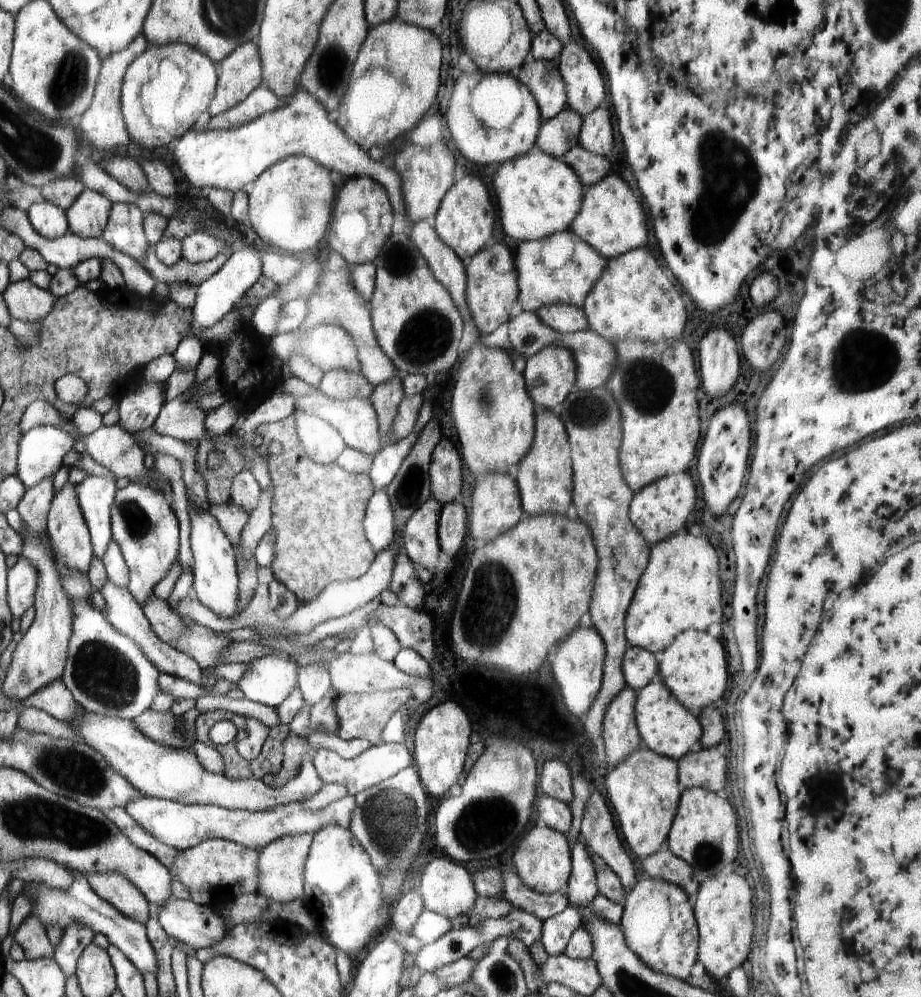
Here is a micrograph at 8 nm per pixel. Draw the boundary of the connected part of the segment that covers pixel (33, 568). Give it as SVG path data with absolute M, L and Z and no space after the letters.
M18 556L18 562L14 566L7 568L7 600L10 610L12 610L13 618L20 619L25 616L25 613L36 603L37 588L40 580L41 574L38 573L37 566L30 561L28 556Z

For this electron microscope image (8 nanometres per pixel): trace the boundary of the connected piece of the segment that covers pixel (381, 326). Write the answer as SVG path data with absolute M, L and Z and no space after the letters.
M395 214L393 218L390 239L373 261L375 288L369 303L372 327L379 348L399 374L440 374L460 361L458 347L463 334L462 316L414 245L410 236L413 224L402 218L402 214Z

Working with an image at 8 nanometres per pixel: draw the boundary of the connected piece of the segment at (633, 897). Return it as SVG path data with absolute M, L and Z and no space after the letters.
M648 878L636 882L622 904L619 928L626 945L655 972L686 981L697 962L699 929L688 894L674 882Z

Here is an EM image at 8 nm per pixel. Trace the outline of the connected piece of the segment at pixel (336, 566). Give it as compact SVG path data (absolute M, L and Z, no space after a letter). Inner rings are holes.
M294 413L284 420L263 423L256 428L256 450L268 456L271 484L274 484L274 498L271 506L271 528L276 532L273 537L274 560L270 569L274 578L284 584L295 596L299 604L312 602L330 582L360 579L375 560L374 550L369 547L364 535L363 518L368 500L375 492L369 474L353 474L333 464L318 464L312 460L298 436ZM272 443L280 444L282 452L273 455L269 452Z

